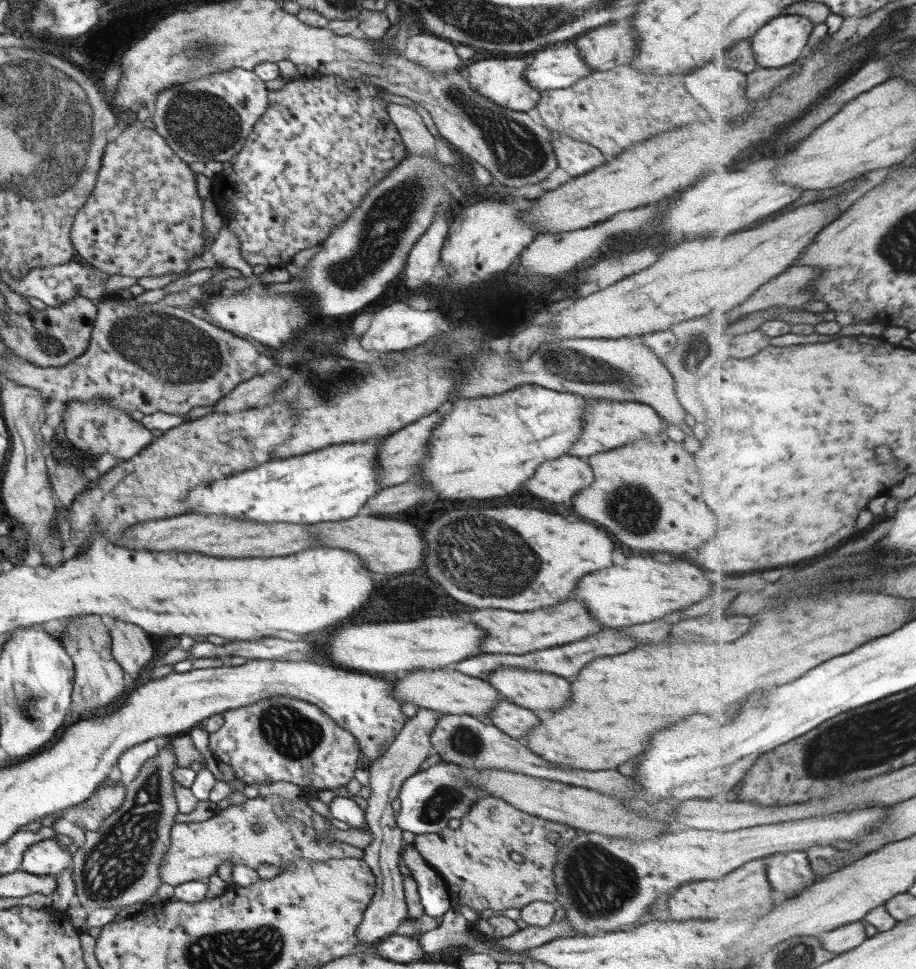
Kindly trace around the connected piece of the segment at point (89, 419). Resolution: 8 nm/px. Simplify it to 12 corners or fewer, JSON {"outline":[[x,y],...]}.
{"outline":[[102,399],[65,403],[65,442],[128,460],[155,440]]}

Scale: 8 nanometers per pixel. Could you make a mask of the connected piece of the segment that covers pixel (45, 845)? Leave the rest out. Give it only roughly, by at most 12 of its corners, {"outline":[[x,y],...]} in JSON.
{"outline":[[55,837],[31,844],[19,870],[57,875],[73,854]]}

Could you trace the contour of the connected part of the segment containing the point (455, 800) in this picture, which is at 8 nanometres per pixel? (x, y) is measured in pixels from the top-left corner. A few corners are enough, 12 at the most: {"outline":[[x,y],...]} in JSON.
{"outline":[[439,761],[402,784],[397,825],[439,833],[479,798],[462,768]]}

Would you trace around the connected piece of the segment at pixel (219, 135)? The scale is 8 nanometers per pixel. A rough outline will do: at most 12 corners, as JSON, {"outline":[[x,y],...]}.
{"outline":[[254,72],[160,91],[153,122],[184,163],[226,164],[266,112]]}

